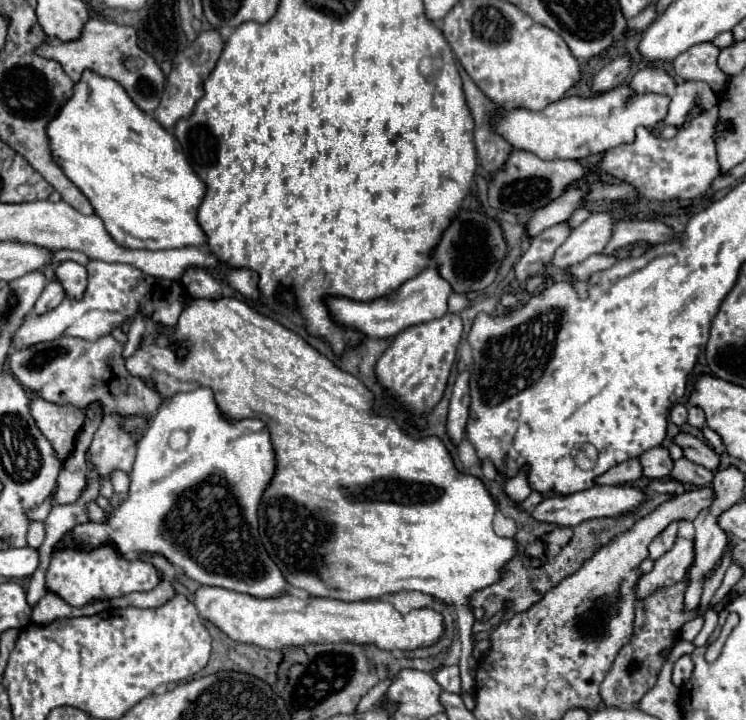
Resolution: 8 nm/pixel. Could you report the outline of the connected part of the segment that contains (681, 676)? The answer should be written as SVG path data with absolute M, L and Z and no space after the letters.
M682 655L676 663L674 663L674 671L672 671L672 681L676 687L680 687L682 683L686 683L692 675L692 669L694 669L694 663L692 663L692 657L690 655Z

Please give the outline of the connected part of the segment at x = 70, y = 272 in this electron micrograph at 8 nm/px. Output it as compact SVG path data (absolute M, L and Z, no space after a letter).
M62 261L56 267L56 279L62 283L66 297L82 297L86 291L86 267L76 261Z

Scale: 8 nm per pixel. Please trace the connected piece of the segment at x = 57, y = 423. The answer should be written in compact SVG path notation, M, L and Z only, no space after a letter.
M34 397L30 401L30 415L34 417L42 435L50 441L58 461L64 461L72 453L76 435L82 429L82 411L72 405L58 407L40 397Z

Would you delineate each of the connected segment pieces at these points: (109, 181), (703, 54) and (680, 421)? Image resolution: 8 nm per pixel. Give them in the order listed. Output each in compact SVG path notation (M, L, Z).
M86 69L74 93L46 125L54 163L88 197L110 237L126 249L174 249L206 243L196 221L206 185L188 165L180 143L130 101L114 79Z
M698 43L674 59L674 69L676 75L680 75L682 79L704 81L712 87L714 93L720 93L726 87L728 77L722 71L718 71L716 59L718 59L716 45Z
M678 403L678 405L672 407L672 411L670 411L670 419L672 419L674 425L678 425L678 427L684 425L684 423L686 423L686 417L688 417L688 411L686 411L684 405Z

